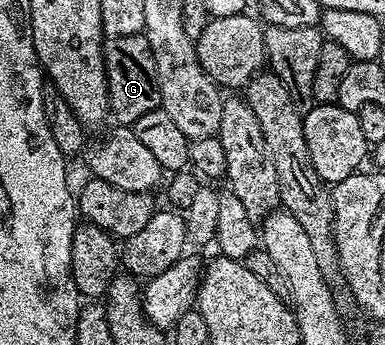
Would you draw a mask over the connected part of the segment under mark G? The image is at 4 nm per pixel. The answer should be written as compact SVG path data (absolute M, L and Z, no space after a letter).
M144 33L140 35L128 35L127 37L115 37L114 39L106 38L105 44L105 76L109 82L109 110L112 118L117 118L116 122L121 125L131 125L135 121L139 121L139 117L143 117L143 113L151 113L158 110L161 106L161 94L159 93L159 77L155 73L155 57L151 57L151 45L147 41Z

